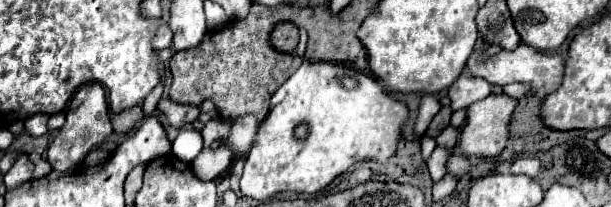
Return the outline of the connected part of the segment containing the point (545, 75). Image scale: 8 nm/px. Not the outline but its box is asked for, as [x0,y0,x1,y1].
[467,43,565,97]

